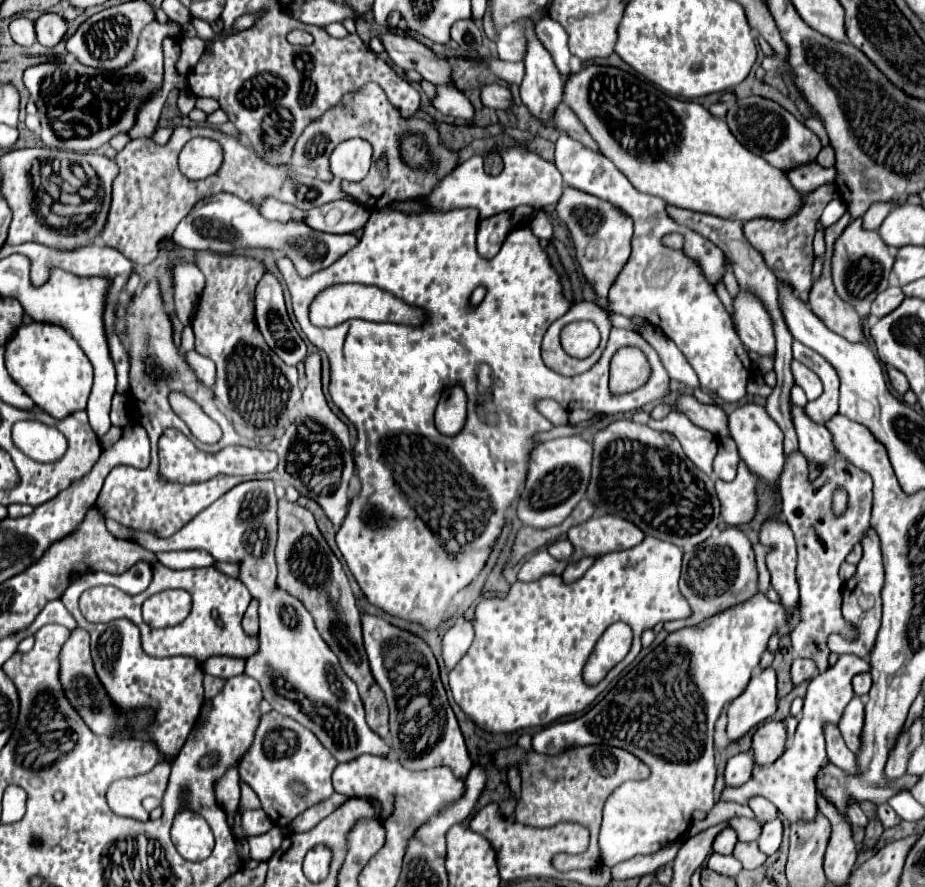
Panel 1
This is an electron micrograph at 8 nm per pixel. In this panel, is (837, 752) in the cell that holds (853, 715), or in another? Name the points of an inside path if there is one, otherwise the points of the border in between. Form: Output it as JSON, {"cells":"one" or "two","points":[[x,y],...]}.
{"cells":"two","points":[[838,725],[838,728],[841,732],[841,737],[844,739],[845,745],[855,755]]}

